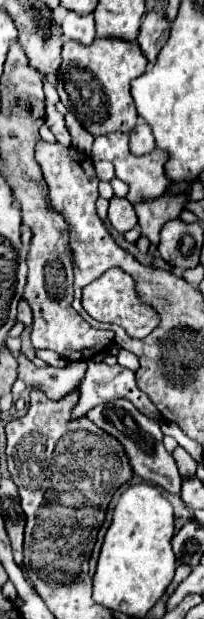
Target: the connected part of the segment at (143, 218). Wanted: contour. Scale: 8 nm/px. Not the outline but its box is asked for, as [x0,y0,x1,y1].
[134,194,186,244]

